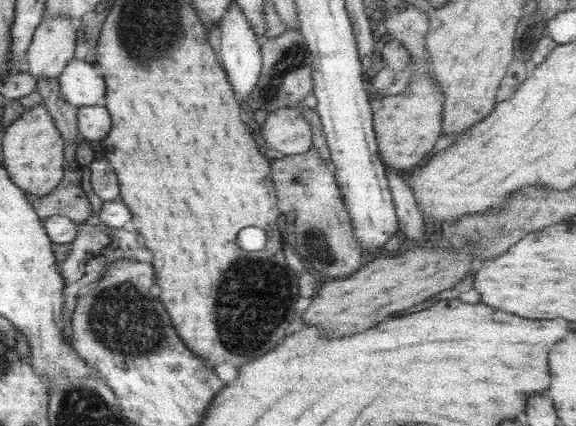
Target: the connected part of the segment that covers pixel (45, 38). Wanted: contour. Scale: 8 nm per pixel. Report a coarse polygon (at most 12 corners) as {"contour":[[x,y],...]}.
{"contour":[[70,20],[42,22],[26,48],[26,74],[58,78],[74,58]]}

